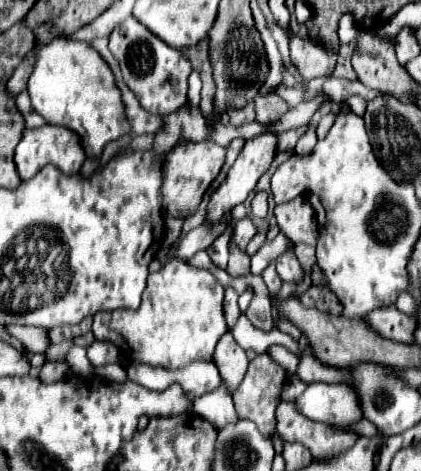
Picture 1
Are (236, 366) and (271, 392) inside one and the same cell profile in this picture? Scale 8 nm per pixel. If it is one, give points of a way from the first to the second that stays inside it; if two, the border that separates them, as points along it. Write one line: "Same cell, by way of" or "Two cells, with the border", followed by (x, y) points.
Two cells, with the border (232, 393), (239, 387), (239, 384), (241, 384), (241, 382), (243, 381), (243, 378), (247, 373), (250, 360)

